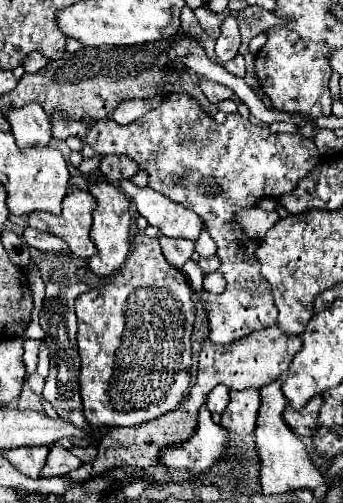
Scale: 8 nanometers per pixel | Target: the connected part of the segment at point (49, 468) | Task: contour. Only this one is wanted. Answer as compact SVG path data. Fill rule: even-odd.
M51 446L47 462L41 470L41 478L49 478L49 476L65 476L67 472L75 470L81 466L81 460L75 458L69 450L61 448L61 446Z

